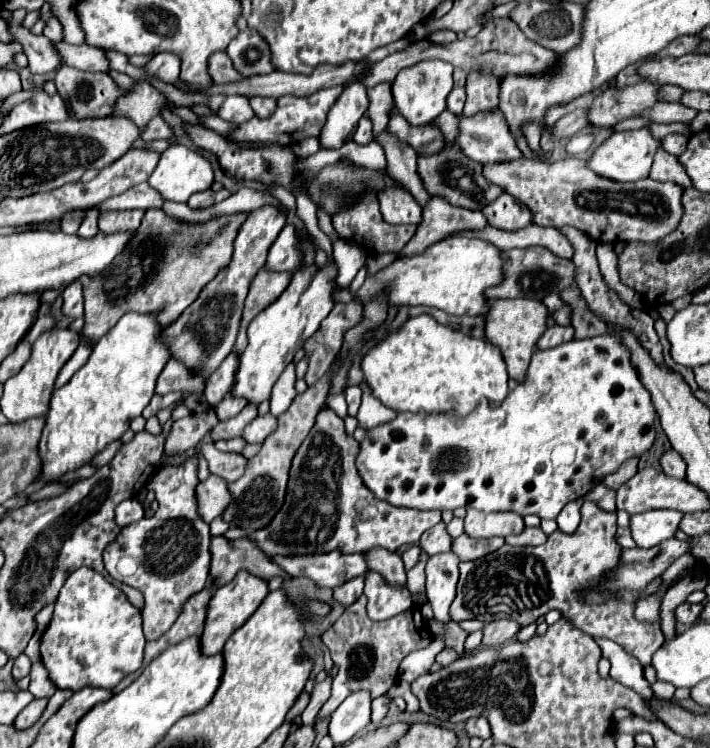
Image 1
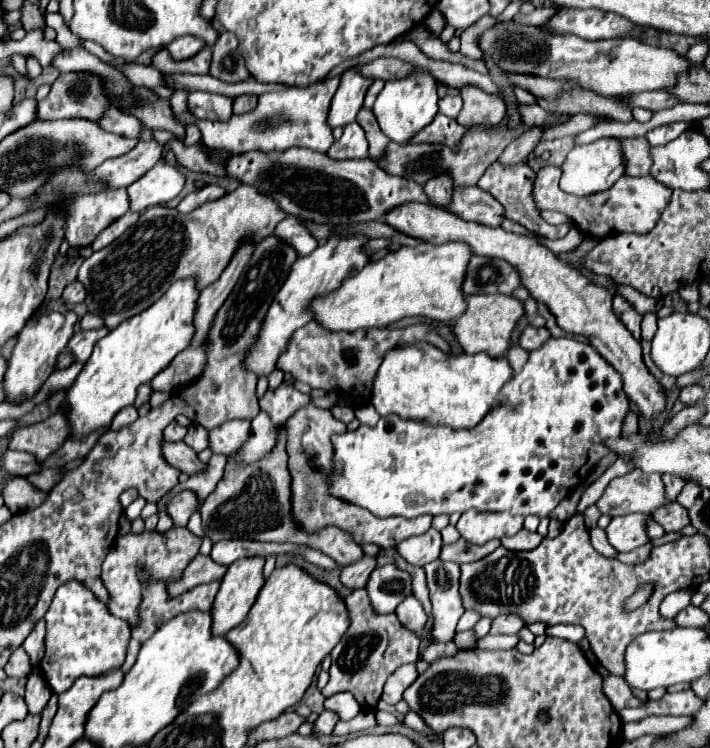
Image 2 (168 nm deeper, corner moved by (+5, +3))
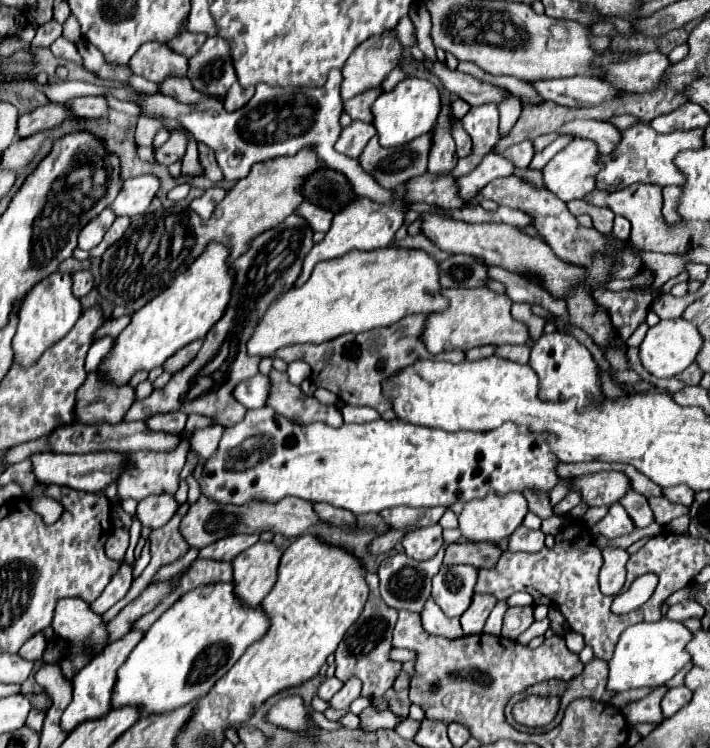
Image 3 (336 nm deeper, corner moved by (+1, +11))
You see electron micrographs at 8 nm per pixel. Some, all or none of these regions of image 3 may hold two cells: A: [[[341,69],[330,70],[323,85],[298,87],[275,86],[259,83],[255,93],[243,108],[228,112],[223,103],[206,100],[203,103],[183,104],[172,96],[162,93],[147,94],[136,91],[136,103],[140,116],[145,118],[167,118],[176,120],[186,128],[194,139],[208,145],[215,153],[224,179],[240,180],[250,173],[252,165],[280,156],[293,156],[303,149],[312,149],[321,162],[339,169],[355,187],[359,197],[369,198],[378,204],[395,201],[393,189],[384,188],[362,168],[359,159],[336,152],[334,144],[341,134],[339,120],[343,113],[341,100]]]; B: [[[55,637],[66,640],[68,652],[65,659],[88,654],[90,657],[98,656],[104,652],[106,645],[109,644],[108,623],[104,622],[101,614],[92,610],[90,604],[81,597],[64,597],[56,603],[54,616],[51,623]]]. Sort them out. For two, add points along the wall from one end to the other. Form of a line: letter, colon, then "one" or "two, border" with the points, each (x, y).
A: one
B: one

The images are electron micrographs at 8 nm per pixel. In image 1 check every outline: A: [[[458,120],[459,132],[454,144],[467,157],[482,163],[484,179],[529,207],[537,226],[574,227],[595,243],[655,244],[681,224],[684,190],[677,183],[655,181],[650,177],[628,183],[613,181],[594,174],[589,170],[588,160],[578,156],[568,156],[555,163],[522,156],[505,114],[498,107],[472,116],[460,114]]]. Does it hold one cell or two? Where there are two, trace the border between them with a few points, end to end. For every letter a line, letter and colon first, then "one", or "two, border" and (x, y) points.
A: two, border (522, 156), (502, 160), (482, 164)

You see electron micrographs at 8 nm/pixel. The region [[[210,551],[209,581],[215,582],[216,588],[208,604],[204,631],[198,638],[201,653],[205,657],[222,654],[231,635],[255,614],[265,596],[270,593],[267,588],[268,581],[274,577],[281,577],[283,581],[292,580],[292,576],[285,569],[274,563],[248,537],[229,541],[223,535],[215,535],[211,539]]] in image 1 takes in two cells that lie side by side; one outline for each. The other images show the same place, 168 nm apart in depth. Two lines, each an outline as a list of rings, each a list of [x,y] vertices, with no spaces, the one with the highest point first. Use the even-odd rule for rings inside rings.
[[[215,535],[210,545],[210,582],[216,583],[216,588],[230,583],[241,570],[265,581],[281,577],[283,581],[292,580],[285,569],[274,563],[270,556],[263,553],[250,538],[240,538],[229,541],[223,535]]]
[[[241,570],[230,583],[215,588],[208,604],[204,631],[198,638],[201,653],[205,657],[222,654],[225,643],[231,635],[255,614],[259,605],[265,600],[265,596],[270,593],[267,586],[267,581],[264,579],[252,575],[249,571]]]

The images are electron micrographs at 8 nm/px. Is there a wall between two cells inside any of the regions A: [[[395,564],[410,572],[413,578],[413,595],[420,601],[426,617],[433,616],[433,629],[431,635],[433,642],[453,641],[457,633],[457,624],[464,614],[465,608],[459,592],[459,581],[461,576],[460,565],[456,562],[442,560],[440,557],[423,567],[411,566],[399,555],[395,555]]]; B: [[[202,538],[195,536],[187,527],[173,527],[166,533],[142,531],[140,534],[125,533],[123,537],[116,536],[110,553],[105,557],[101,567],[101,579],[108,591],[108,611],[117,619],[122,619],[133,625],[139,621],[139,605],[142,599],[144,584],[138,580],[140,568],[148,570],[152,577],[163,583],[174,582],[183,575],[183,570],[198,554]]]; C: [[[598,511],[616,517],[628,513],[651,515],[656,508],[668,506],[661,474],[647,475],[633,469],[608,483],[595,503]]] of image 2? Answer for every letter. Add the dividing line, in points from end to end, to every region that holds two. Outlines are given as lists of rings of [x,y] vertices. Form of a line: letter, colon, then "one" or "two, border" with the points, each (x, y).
A: two, border (423, 567), (431, 604), (431, 613), (433, 615)
B: one
C: one

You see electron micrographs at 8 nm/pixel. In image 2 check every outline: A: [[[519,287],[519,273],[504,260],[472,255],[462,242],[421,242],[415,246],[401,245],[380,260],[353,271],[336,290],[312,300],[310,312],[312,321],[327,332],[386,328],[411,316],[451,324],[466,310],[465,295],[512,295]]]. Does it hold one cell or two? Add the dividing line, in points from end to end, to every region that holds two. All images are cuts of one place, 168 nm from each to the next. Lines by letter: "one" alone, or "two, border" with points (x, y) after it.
A: two, border (473, 255), (467, 261), (461, 284), (461, 290), (465, 294)

